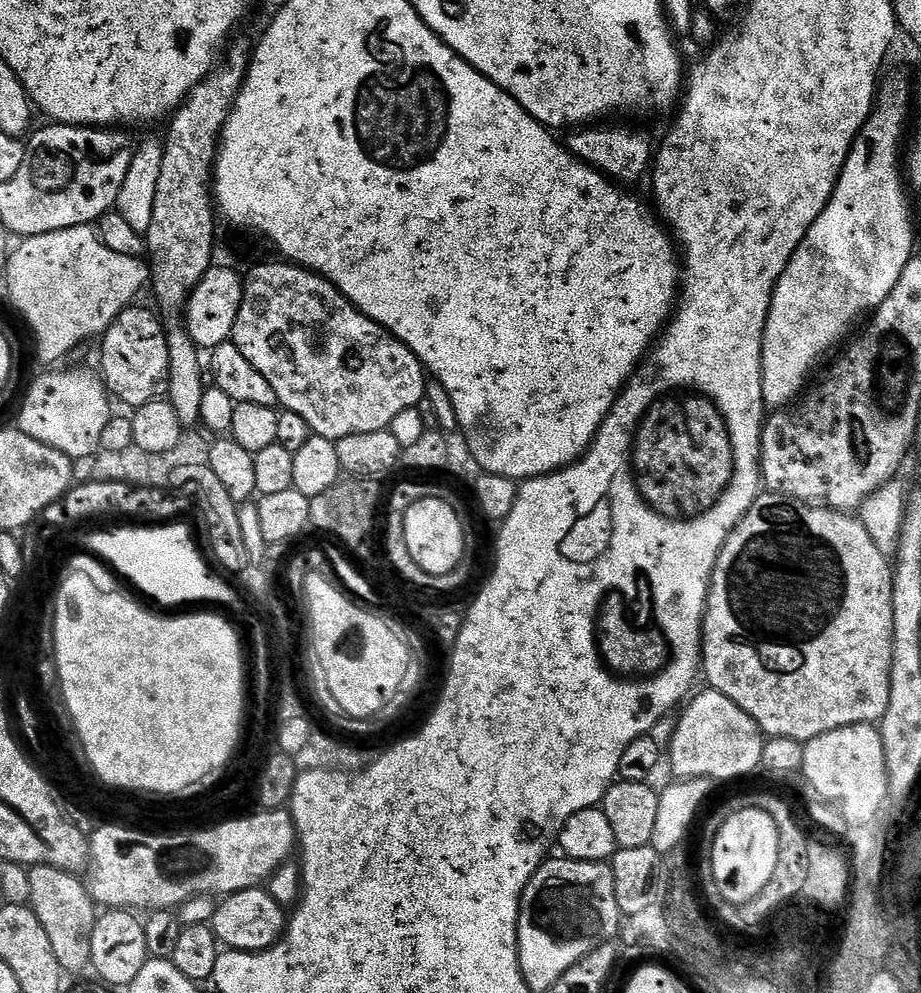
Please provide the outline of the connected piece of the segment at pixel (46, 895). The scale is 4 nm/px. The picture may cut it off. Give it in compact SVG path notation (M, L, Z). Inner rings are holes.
M33 867L30 875L32 878L30 907L42 930L45 931L57 963L65 973L87 969L92 958L90 954L92 930L98 923L97 909L87 891L83 887L75 888L68 878L56 880L60 874L57 869L52 867Z

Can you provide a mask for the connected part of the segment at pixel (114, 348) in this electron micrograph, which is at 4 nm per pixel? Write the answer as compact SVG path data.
M129 306L102 337L99 375L108 392L135 410L163 397L168 387L168 367L172 359L168 349L165 325L156 321L152 312Z

